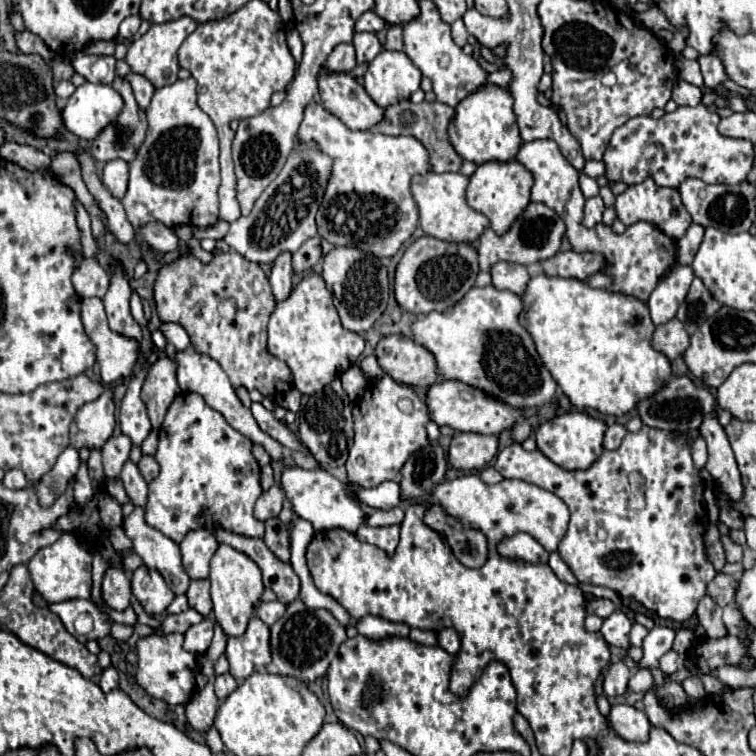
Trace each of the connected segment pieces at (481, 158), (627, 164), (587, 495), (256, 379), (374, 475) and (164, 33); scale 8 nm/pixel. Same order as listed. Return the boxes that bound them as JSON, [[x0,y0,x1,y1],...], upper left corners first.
[[452,86,522,164],[604,104,754,188],[494,426,716,622],[154,250,292,398],[346,376,430,488],[126,16,198,88]]

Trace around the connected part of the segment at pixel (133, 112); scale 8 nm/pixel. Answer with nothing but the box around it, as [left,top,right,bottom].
[90,76,148,162]

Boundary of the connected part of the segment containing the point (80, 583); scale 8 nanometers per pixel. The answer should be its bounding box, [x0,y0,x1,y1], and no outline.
[28,534,92,604]

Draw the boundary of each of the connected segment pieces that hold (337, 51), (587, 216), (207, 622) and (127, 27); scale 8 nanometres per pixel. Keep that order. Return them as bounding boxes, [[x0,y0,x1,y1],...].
[[326,44,356,74],[584,196,604,226],[184,618,214,654],[118,16,140,38]]

